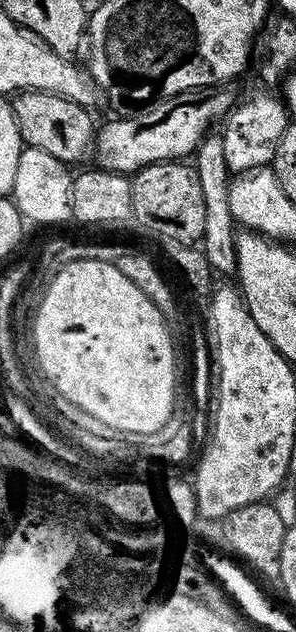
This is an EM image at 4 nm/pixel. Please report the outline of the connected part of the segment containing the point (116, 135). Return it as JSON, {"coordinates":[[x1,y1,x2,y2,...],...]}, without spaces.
{"coordinates":[[225,83,179,93,173,97,158,98,136,108,139,110,135,117,123,117,104,127,102,125,95,140,95,151,103,158,102,168,133,175,153,162,184,160,192,156,212,128,211,123,222,120,238,104,239,94,235,87]]}

